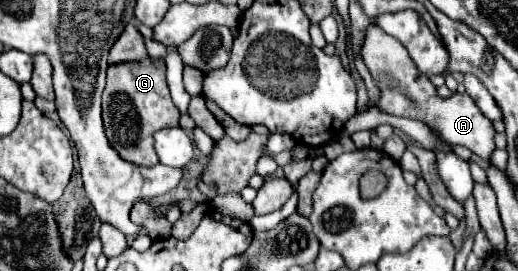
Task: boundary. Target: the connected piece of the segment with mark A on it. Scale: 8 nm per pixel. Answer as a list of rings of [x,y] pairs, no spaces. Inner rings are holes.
[[[374,24],[368,26],[366,42],[362,48],[362,60],[374,78],[378,78],[378,74],[390,74],[390,78],[394,78],[394,82],[398,84],[398,86],[382,90],[380,108],[384,112],[420,120],[420,122],[428,124],[450,146],[464,146],[472,154],[482,158],[488,166],[494,166],[490,158],[492,158],[492,152],[496,150],[496,144],[494,144],[496,130],[494,130],[492,122],[478,110],[478,106],[474,104],[474,100],[468,94],[454,94],[450,98],[440,98],[436,94],[436,88],[432,86],[432,82],[428,80],[428,76],[418,72],[418,68],[414,66],[414,62],[410,60],[410,56],[406,52],[406,48],[396,38],[384,34]]]

